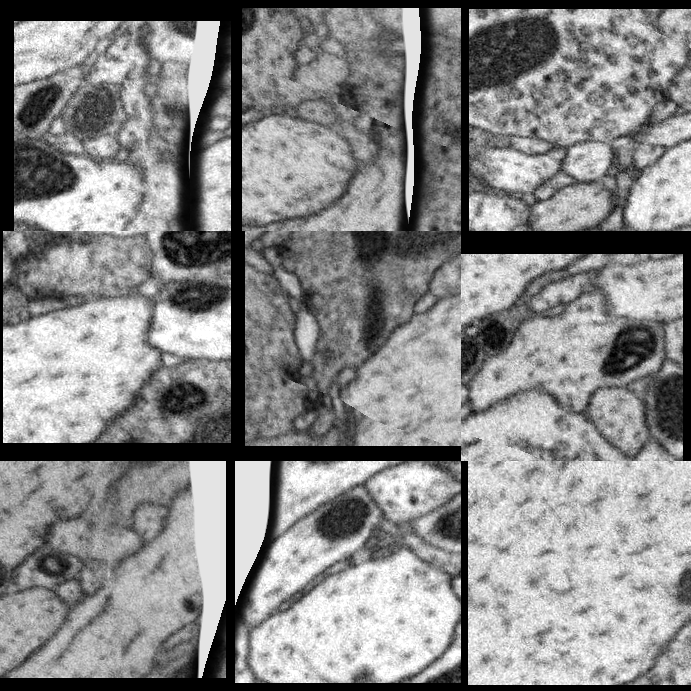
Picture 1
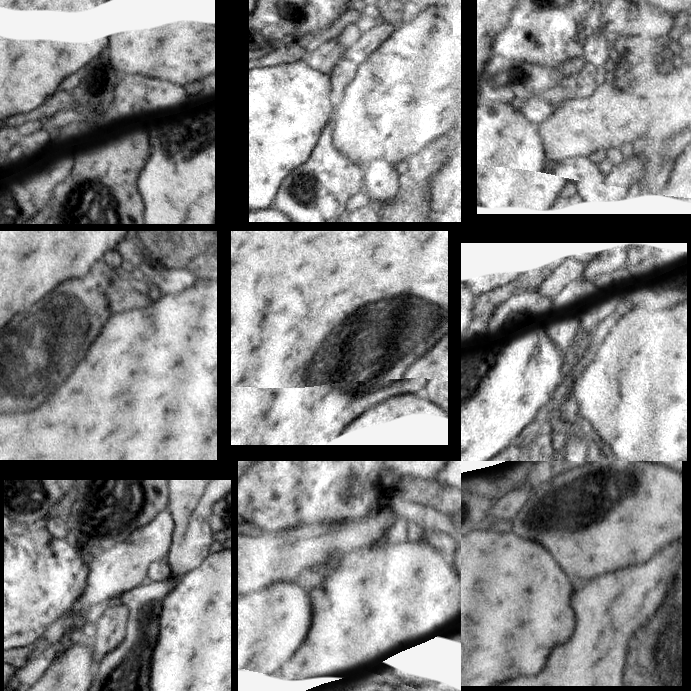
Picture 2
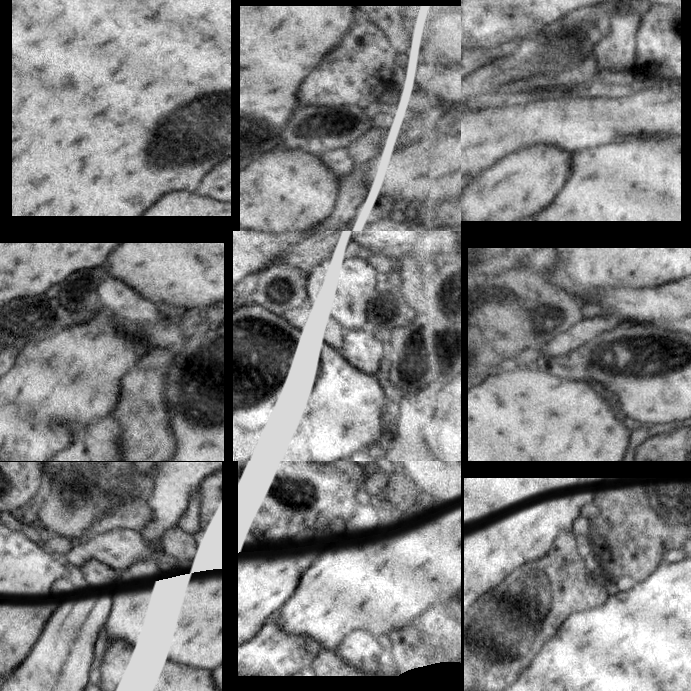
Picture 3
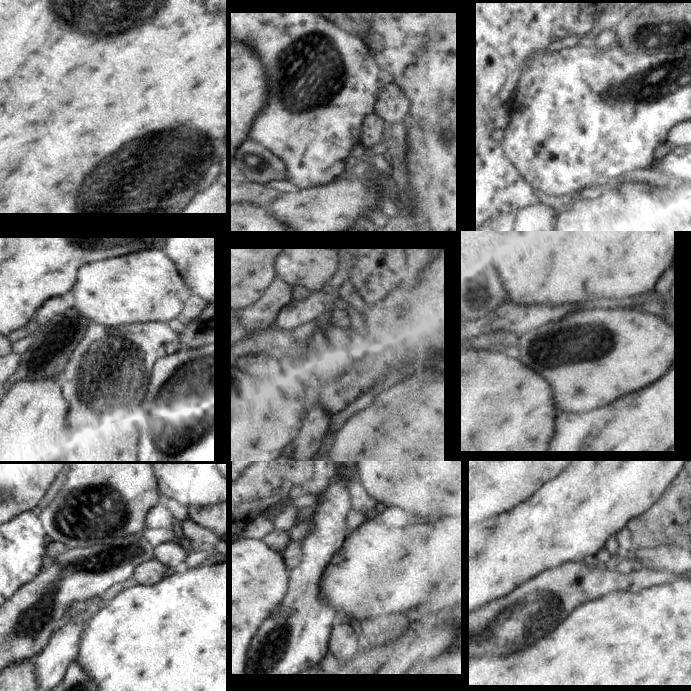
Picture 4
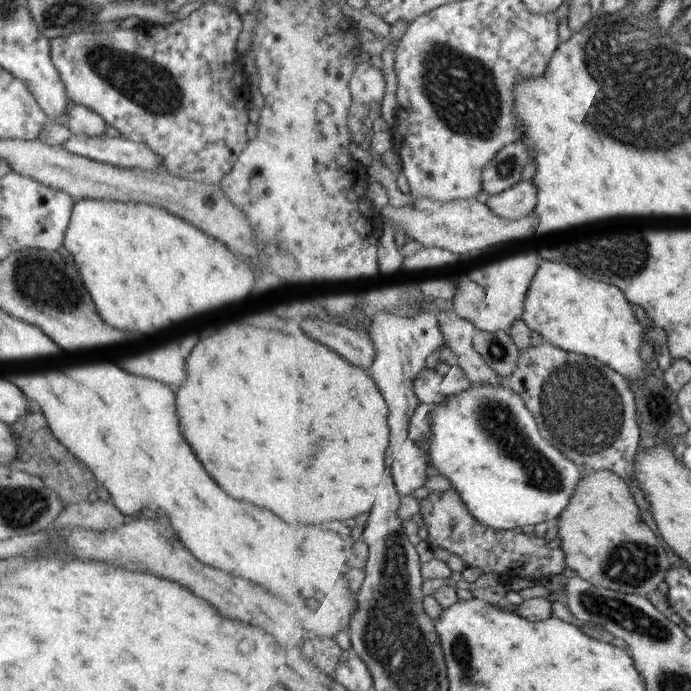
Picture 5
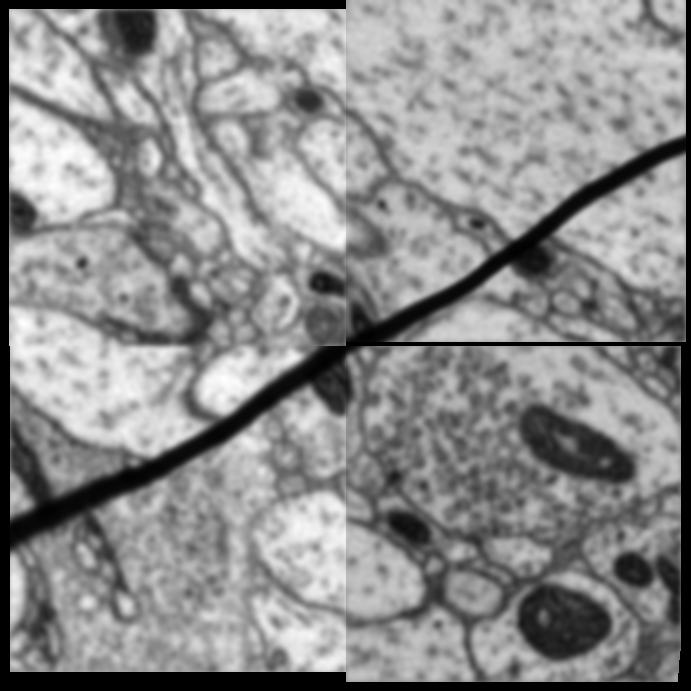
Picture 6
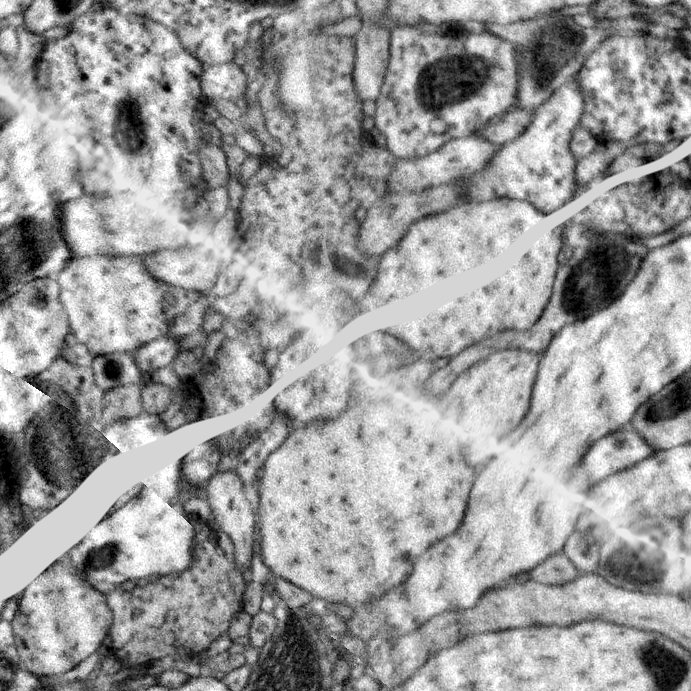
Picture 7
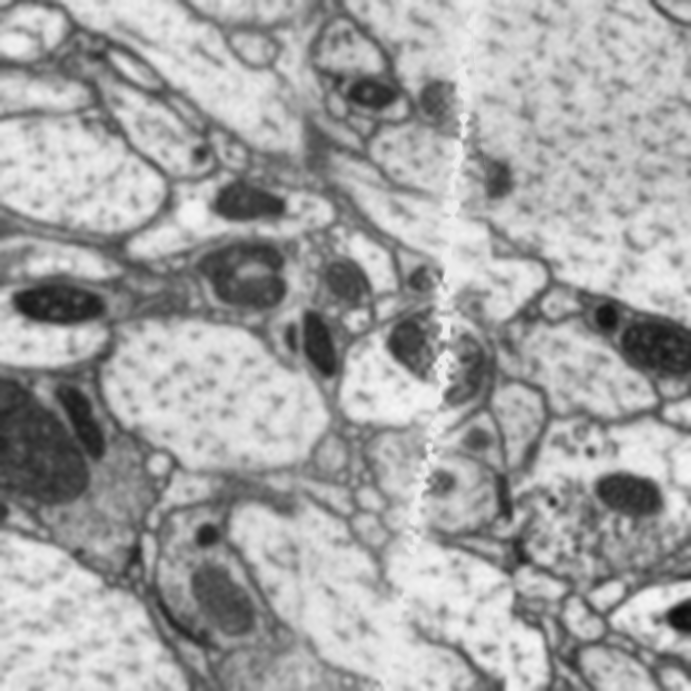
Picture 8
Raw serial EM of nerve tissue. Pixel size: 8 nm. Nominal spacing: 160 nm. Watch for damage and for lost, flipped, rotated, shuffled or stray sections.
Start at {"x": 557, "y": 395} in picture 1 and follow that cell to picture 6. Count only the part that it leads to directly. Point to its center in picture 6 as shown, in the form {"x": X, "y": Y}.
{"x": 428, "y": 277}

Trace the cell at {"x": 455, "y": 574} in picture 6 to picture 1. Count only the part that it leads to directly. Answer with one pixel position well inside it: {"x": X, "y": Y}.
{"x": 576, "y": 207}

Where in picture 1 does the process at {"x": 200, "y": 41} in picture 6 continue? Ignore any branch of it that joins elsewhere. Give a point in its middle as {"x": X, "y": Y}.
{"x": 152, "y": 518}

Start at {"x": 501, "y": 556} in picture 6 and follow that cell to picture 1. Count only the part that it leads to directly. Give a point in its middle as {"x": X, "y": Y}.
{"x": 511, "y": 173}

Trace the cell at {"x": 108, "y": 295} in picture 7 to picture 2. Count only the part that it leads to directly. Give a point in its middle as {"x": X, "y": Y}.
{"x": 496, "y": 157}

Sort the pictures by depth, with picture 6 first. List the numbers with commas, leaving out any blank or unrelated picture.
6, 1, 8, 3, 2, 4, 5, 7

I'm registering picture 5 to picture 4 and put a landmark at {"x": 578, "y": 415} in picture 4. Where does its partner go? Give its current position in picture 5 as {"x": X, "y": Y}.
{"x": 134, "y": 375}

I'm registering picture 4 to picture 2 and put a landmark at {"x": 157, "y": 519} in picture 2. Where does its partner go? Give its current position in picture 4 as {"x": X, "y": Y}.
{"x": 144, "y": 521}

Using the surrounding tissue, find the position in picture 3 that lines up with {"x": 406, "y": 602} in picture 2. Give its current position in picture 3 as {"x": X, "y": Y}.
{"x": 647, "y": 194}

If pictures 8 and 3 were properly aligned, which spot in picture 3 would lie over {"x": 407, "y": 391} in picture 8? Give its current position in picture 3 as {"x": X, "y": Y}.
{"x": 329, "y": 417}

